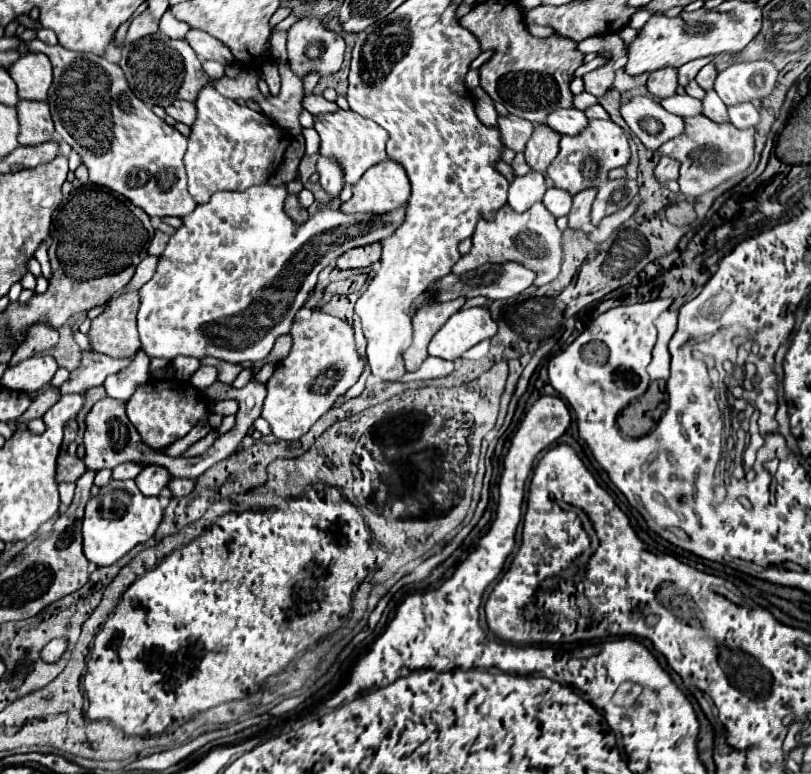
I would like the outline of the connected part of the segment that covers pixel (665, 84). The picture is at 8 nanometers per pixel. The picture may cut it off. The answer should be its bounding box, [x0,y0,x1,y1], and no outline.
[648,68,678,98]

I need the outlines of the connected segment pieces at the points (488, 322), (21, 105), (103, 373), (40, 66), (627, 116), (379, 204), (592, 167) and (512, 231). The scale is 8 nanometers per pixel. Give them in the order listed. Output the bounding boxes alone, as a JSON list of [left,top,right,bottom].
[[428,308,498,360],[18,102,54,146],[60,352,132,396],[10,52,52,100],[620,98,684,150],[340,158,410,214],[546,120,630,196],[452,204,562,286]]

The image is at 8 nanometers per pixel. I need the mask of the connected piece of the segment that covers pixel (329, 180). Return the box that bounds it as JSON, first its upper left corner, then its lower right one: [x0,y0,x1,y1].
[318,156,342,198]

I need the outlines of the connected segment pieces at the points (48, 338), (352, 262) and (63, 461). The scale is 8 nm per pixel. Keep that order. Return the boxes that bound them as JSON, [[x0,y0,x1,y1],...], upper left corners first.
[[10,324,60,366],[336,242,382,270],[56,456,86,482]]

